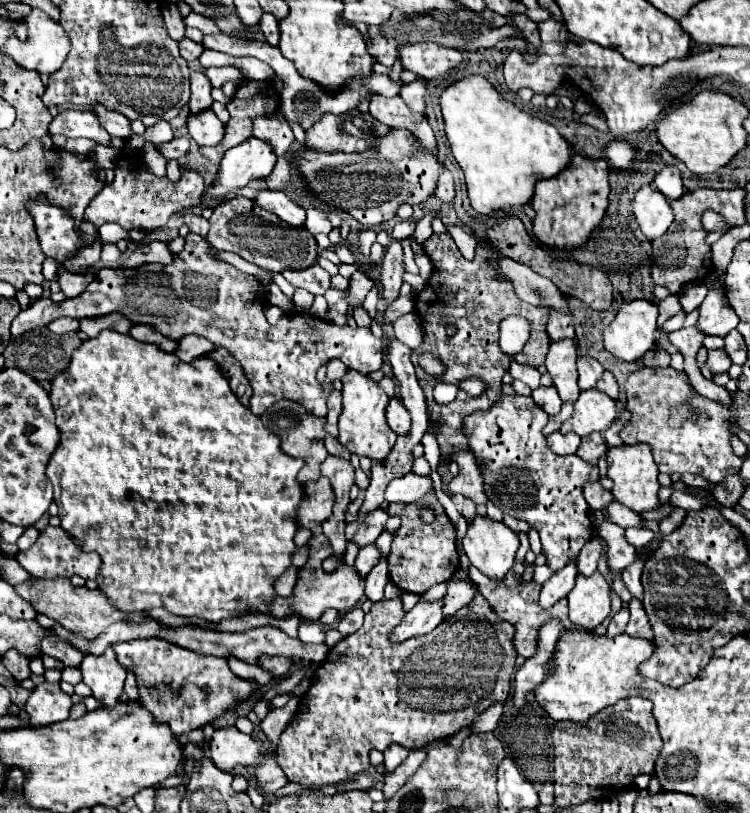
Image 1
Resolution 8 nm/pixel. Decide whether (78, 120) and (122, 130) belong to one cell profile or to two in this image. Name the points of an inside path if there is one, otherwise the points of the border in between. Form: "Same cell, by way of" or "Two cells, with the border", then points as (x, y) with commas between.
Two cells, with the border (91, 108), (96, 113), (101, 127), (110, 136)

